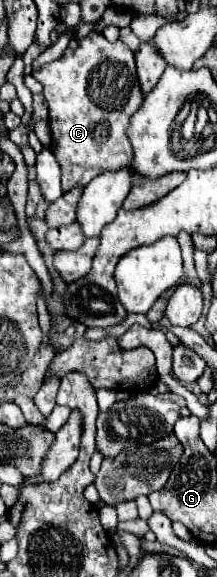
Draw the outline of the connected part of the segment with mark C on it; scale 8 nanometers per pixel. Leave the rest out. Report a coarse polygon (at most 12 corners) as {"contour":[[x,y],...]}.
{"contour":[[89,32],[33,78],[63,190],[133,160],[133,52]]}

